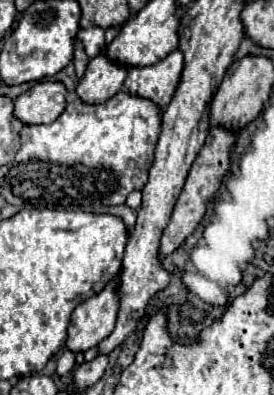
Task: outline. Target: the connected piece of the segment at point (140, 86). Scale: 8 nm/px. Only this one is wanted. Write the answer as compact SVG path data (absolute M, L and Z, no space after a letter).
M180 49L172 51L168 57L148 67L130 67L124 89L132 95L152 99L160 107L166 107L180 83L184 69L184 55Z

